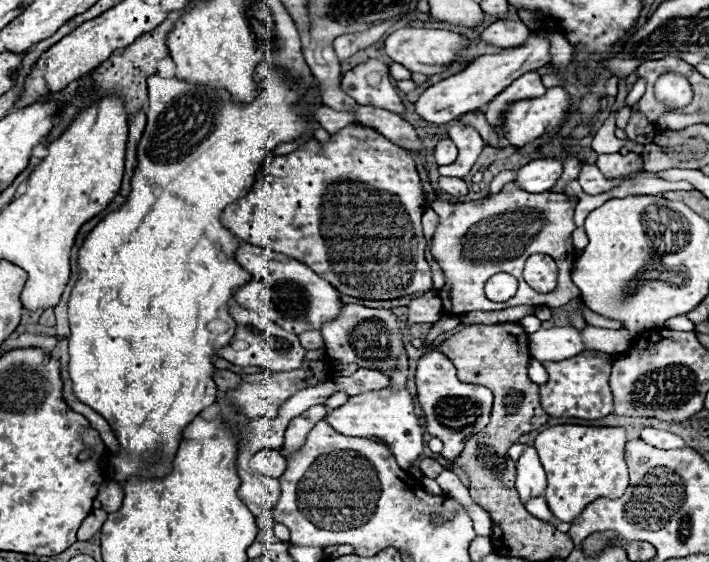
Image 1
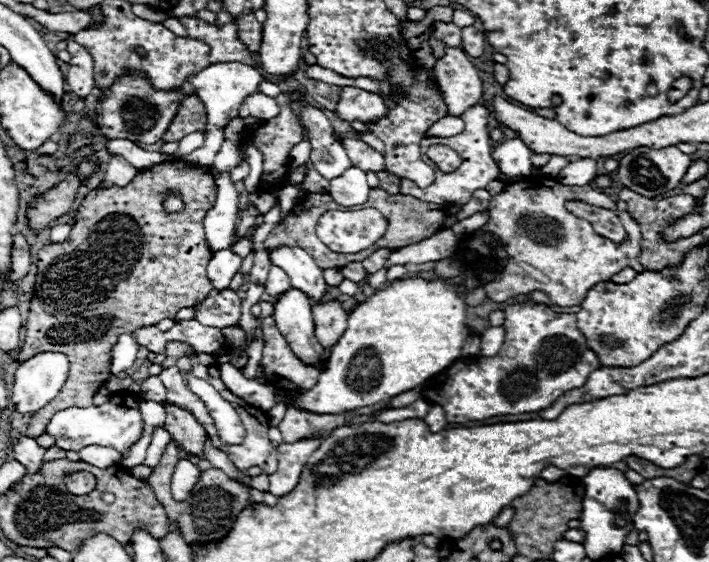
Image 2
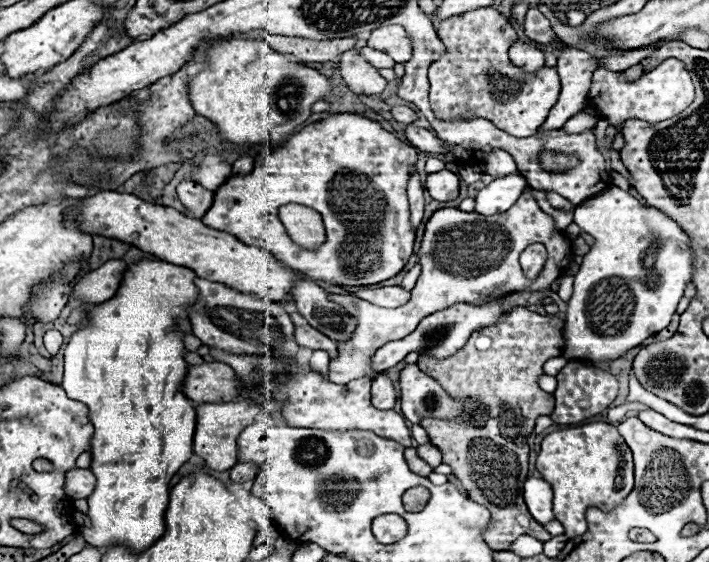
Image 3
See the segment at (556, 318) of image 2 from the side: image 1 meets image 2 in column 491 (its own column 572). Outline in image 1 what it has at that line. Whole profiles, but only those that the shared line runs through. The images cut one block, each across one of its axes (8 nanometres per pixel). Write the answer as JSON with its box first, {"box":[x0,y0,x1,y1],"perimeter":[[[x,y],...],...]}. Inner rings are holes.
{"box":[540,352,612,420],"perimeter":[[[580,352],[570,360],[542,362],[548,372],[548,382],[540,386],[542,408],[554,418],[584,418],[598,420],[612,412],[612,392],[608,386],[612,364],[592,352]]]}

